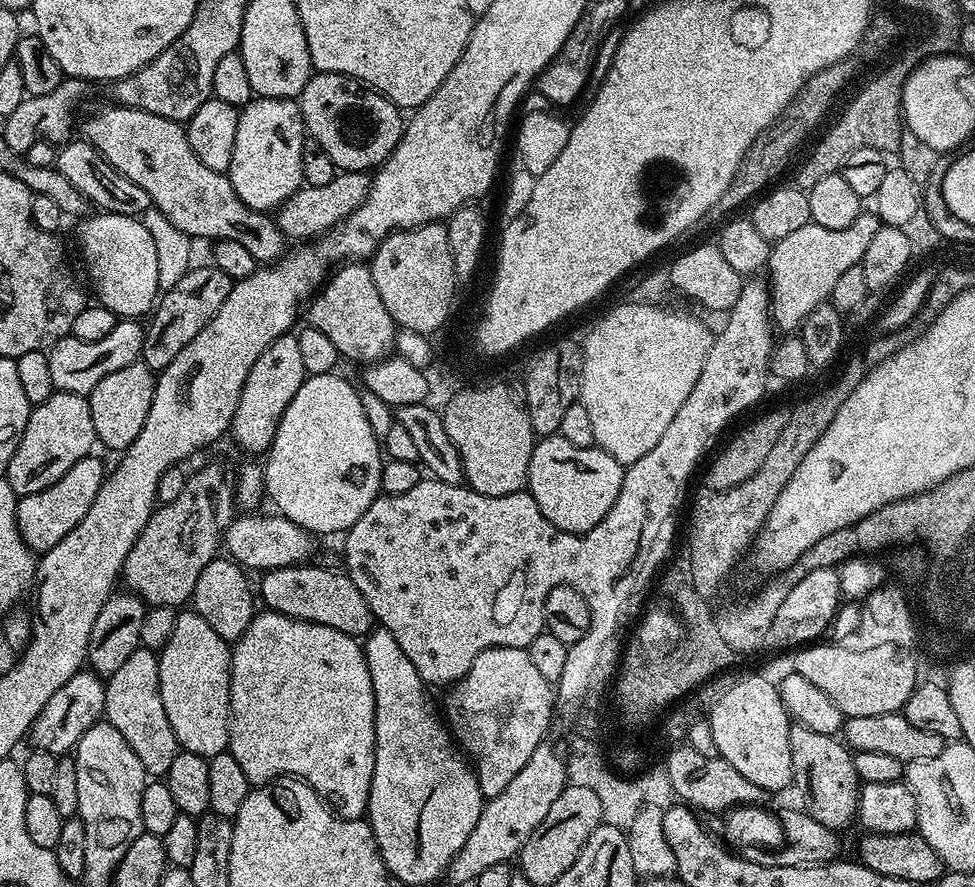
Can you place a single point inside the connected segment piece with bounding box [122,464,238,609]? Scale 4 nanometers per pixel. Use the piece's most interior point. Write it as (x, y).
(181, 537)

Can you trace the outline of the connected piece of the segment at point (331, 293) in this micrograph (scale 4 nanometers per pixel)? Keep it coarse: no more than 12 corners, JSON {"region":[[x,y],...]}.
{"region":[[367,263],[339,265],[307,323],[367,366],[393,355],[398,325]]}

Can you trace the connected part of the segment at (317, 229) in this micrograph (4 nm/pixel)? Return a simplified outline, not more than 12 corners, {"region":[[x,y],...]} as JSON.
{"region":[[368,172],[302,186],[274,219],[308,242],[348,219],[368,196]]}

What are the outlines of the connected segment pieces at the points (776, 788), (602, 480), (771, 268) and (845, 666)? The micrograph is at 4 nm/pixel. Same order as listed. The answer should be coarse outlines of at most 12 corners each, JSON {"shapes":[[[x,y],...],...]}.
{"shapes":[[[739,677],[710,711],[719,759],[765,793],[793,783],[780,689]],[[559,434],[537,439],[527,491],[567,532],[618,502],[625,465]],[[809,222],[766,265],[773,325],[795,333],[881,227]],[[812,642],[794,670],[846,718],[900,712],[917,657]]]}

